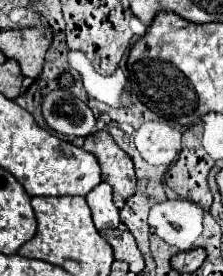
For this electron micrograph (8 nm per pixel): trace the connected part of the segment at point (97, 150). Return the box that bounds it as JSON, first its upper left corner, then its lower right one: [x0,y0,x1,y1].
[83,131,137,209]

